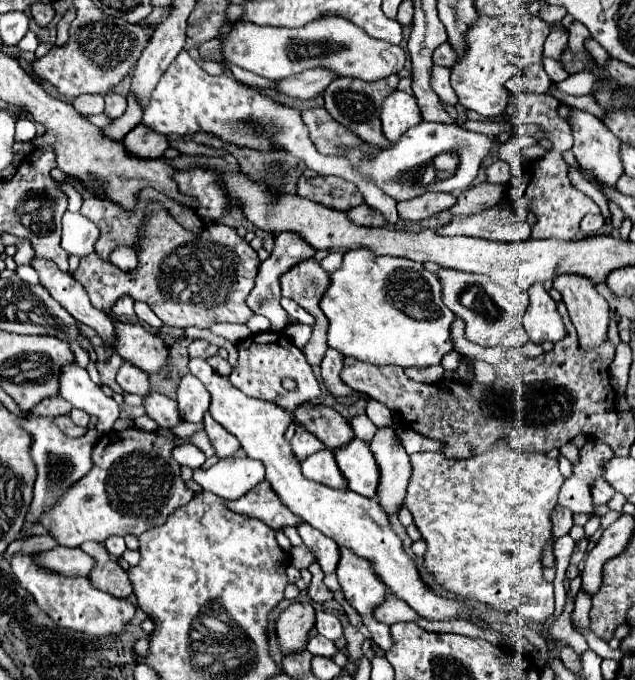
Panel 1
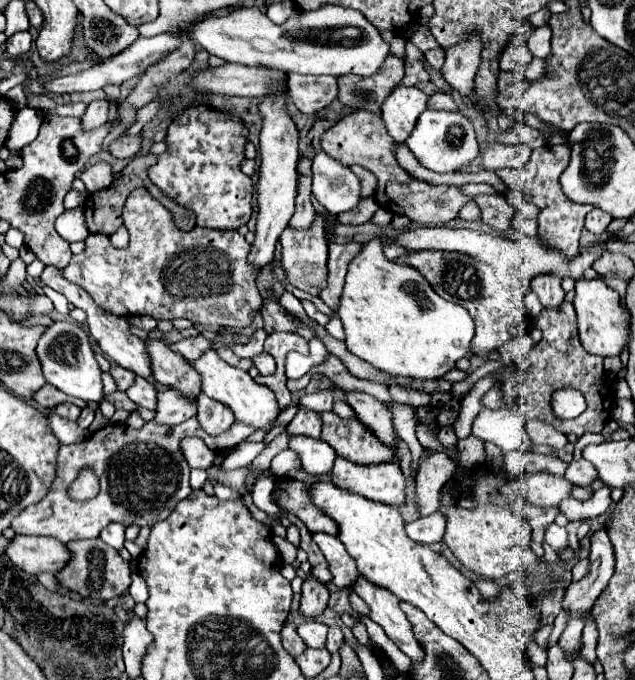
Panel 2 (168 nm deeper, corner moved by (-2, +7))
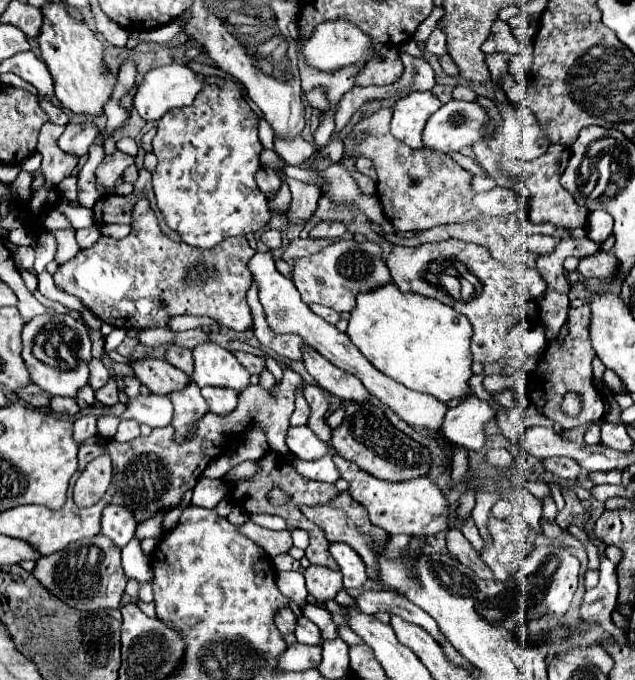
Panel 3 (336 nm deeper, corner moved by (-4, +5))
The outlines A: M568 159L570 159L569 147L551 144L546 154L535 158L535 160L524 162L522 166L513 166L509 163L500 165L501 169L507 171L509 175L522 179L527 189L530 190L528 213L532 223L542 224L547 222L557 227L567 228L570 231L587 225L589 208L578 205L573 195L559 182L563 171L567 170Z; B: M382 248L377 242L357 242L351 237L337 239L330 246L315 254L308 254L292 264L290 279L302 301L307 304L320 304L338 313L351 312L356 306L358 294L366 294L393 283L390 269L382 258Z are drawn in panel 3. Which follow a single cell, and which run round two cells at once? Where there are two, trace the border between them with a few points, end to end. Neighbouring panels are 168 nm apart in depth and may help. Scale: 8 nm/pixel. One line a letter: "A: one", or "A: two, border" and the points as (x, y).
A: one
B: one

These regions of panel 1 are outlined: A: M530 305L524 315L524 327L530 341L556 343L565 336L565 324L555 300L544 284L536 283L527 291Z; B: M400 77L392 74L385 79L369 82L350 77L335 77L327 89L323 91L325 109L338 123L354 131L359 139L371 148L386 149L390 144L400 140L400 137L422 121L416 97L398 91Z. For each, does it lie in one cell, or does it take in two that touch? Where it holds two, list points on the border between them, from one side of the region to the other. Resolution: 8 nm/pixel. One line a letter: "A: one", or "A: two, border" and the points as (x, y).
A: one
B: two, border (397, 90), (394, 90), (383, 101), (379, 112), (382, 134), (391, 143)

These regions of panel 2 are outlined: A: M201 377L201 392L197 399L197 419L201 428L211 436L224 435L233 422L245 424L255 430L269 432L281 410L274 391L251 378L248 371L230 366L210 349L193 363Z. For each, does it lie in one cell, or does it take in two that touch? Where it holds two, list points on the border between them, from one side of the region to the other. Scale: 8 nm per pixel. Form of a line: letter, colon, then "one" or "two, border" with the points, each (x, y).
A: two, border (201, 391), (221, 402), (231, 412), (234, 420)

